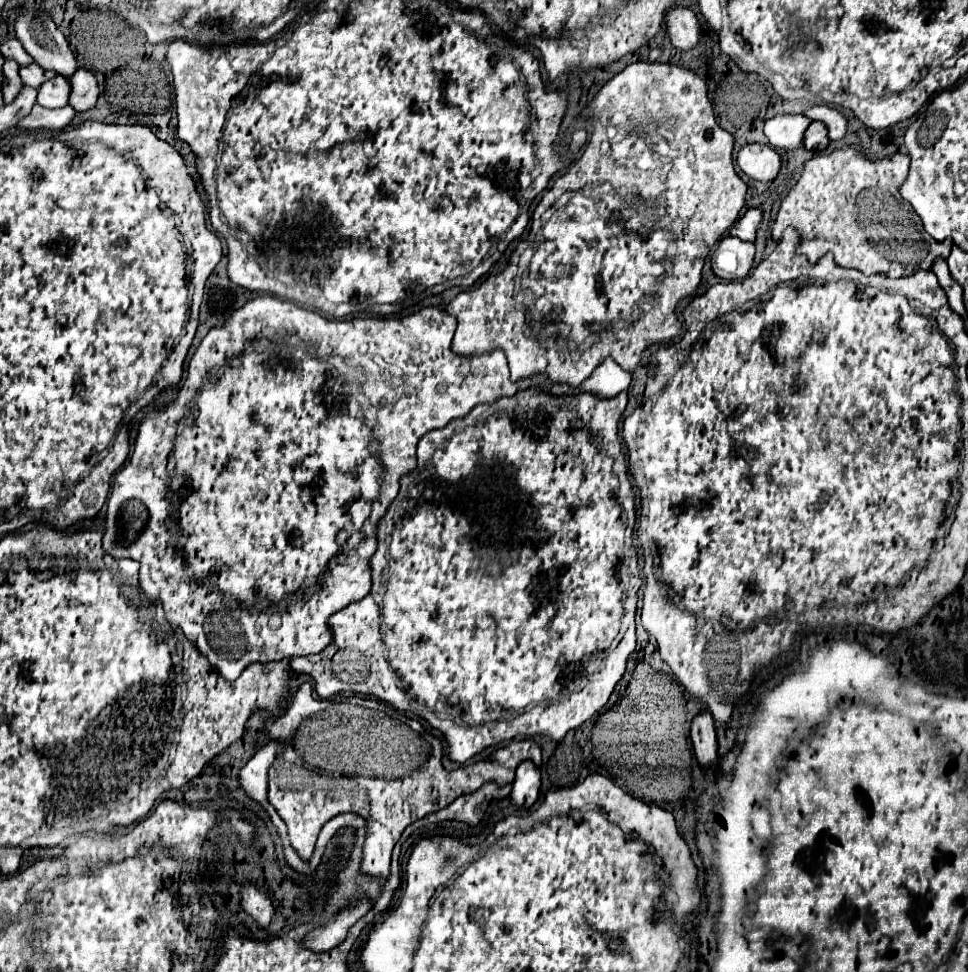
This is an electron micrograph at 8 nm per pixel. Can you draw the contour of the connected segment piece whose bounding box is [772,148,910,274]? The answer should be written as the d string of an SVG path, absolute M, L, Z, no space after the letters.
M856 148L814 156L804 164L800 182L782 200L776 222L772 224L772 238L780 240L784 228L794 226L802 238L798 252L804 252L808 258L832 252L834 260L844 268L856 268L864 274L886 274L886 270L890 270L890 258L882 258L878 246L858 230L858 194L862 194L862 190L890 190L890 194L900 194L900 186L908 176L908 164L910 158L906 154L884 160L866 160Z

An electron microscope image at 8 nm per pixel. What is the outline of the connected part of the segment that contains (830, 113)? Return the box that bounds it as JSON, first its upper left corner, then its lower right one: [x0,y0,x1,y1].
[806,106,848,140]

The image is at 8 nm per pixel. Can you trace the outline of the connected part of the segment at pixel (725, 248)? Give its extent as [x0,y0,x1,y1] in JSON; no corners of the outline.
[711,236,756,280]

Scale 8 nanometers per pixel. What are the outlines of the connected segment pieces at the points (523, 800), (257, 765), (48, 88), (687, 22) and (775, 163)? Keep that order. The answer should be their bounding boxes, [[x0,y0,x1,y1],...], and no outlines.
[[510,760,540,808],[240,740,290,844],[38,76,72,108],[666,8,702,50],[738,144,782,180]]

